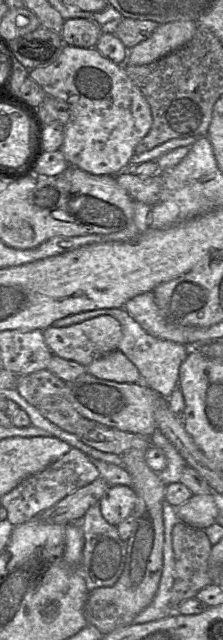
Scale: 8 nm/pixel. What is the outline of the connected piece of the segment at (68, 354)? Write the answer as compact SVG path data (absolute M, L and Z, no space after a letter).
M100 315L67 327L48 327L43 330L43 335L53 355L75 361L85 367L94 360L117 350L123 337L120 323L109 315Z

